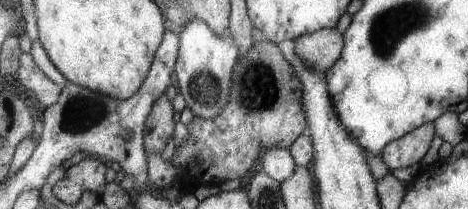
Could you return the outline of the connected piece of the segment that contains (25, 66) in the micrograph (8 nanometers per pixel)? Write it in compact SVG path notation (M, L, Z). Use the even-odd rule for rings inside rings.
M24 53L21 58L19 69L17 70L18 82L26 89L32 90L36 94L38 107L43 110L58 102L62 86L55 84L40 70L40 66L36 64L36 60L32 58L32 54Z

